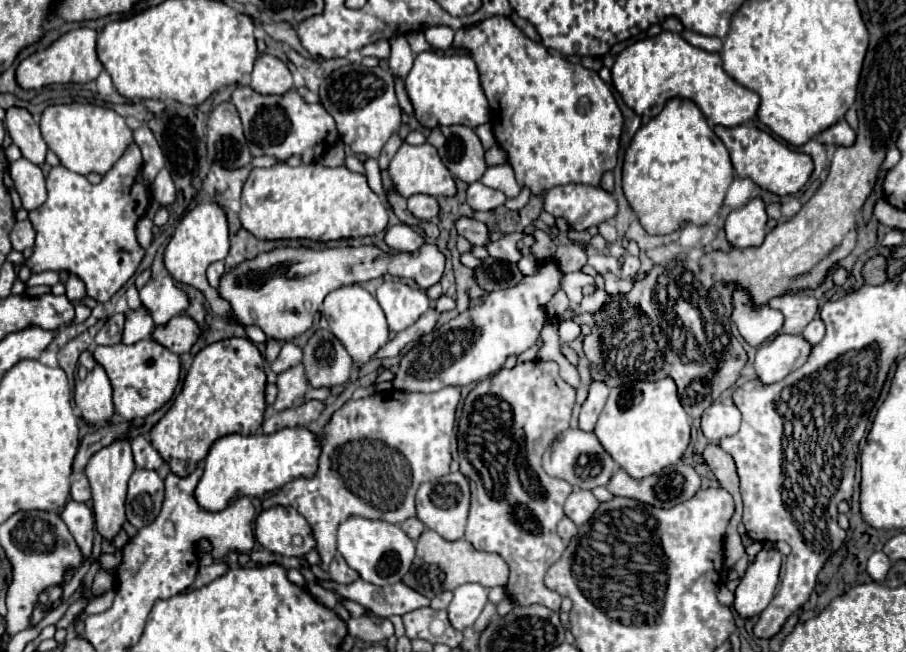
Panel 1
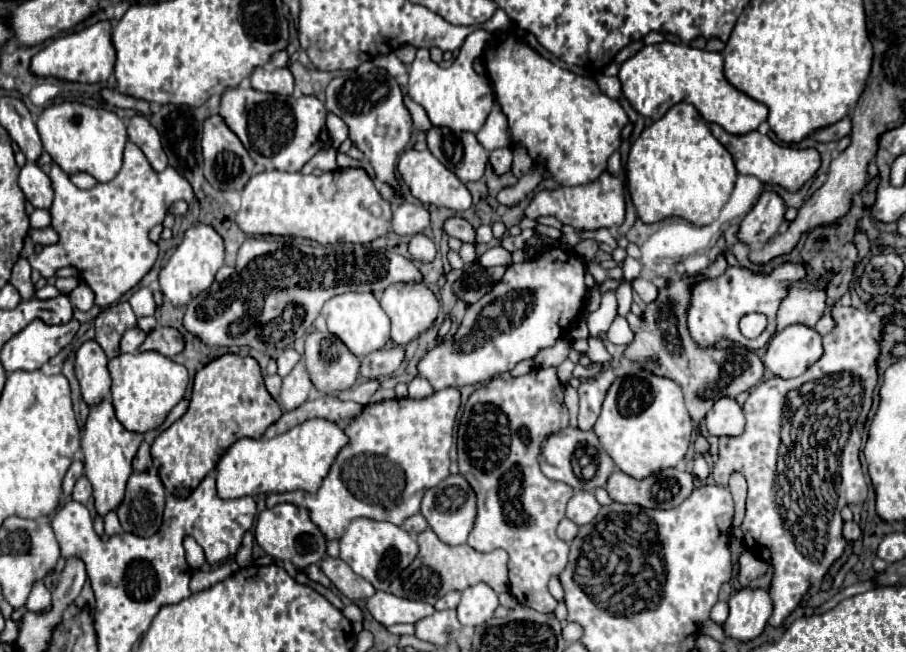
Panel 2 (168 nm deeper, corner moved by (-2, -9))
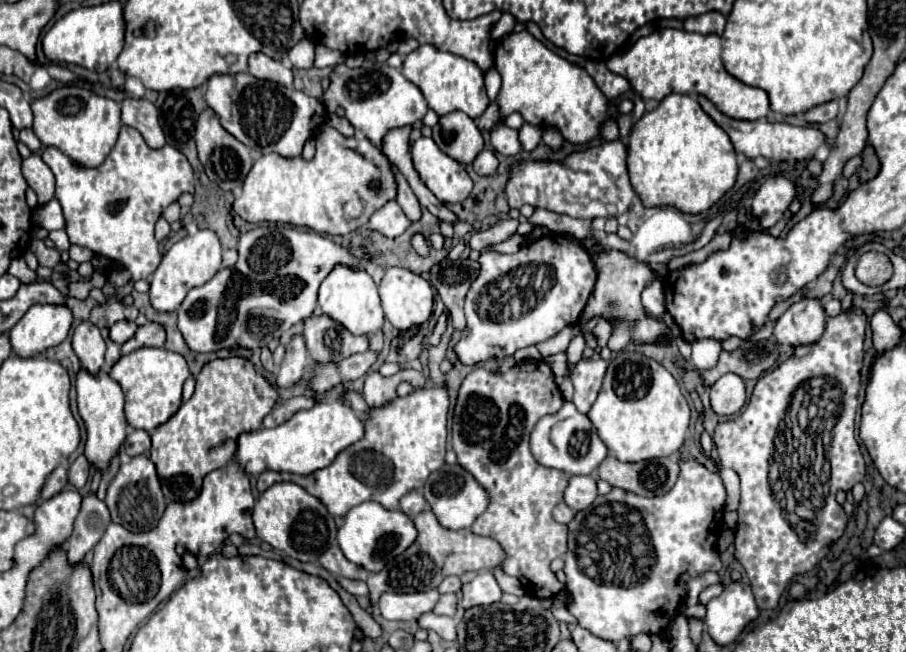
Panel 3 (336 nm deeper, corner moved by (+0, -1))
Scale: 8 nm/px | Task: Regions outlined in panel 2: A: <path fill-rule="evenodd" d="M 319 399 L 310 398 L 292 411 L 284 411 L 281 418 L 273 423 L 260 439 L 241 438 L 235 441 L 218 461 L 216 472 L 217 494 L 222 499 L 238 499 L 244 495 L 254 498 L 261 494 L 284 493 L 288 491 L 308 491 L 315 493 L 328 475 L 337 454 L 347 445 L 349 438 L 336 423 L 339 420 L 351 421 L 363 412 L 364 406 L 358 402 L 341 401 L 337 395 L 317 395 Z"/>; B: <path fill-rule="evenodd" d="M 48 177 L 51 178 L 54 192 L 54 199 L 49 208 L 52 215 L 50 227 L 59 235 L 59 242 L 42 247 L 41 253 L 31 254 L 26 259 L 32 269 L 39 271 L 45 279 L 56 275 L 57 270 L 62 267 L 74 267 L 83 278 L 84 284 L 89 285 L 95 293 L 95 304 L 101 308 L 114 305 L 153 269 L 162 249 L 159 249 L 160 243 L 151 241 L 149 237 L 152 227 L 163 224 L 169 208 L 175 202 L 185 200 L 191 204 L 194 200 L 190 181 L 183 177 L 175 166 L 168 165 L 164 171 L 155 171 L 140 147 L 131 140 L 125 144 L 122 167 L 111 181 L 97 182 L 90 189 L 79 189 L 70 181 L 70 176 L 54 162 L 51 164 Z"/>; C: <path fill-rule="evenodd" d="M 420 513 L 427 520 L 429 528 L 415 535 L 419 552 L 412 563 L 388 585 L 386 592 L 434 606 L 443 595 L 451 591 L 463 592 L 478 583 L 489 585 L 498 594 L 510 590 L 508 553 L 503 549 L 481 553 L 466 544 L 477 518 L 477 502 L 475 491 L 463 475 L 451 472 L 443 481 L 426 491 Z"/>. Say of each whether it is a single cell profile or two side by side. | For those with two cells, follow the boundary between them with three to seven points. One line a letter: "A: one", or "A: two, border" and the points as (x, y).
A: two, border (335, 422), (322, 417), (307, 418), (281, 434), (276, 434), (271, 438), (263, 437)
B: one
C: two, border (430, 527), (442, 542), (451, 545), (465, 544)

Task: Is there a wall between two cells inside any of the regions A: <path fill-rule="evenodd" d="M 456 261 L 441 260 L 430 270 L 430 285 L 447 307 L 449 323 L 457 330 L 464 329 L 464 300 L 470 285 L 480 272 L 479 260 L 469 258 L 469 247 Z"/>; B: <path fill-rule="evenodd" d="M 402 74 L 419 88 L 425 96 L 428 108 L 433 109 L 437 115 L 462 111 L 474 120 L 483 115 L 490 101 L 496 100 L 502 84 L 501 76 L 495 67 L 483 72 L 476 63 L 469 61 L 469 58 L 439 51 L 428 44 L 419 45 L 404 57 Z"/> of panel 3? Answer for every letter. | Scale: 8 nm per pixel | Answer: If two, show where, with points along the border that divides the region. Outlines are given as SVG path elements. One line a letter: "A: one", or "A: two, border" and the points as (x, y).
A: one
B: two, border (484, 72), (482, 81), (486, 95), (490, 100)

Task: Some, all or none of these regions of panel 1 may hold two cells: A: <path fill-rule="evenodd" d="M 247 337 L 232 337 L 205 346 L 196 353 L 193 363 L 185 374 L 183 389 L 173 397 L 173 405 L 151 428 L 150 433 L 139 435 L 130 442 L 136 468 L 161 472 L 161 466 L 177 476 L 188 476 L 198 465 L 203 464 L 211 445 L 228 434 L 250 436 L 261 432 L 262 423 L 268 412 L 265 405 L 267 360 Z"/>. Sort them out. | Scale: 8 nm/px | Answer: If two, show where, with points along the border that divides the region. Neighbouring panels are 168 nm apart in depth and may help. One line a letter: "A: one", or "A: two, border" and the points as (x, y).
A: two, border (147, 436), (156, 451), (166, 465)

